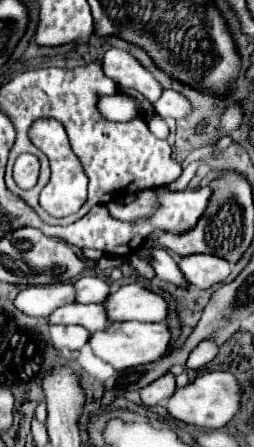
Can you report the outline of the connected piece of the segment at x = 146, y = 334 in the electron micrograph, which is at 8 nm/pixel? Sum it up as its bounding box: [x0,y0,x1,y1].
[88,321,170,371]

